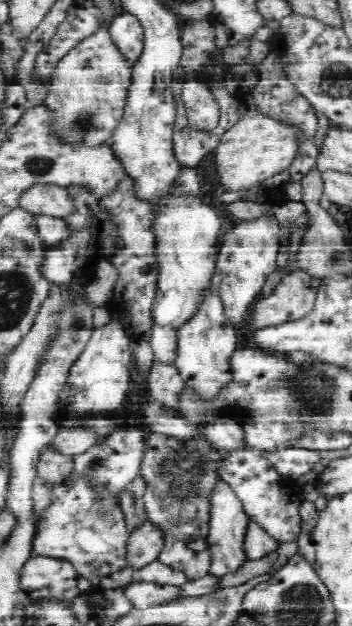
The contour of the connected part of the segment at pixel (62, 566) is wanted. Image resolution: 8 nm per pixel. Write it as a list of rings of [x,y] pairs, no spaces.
[[[34,556],[22,567],[20,588],[29,599],[58,597],[68,606],[81,591],[76,587],[81,575],[68,560],[48,556]]]

